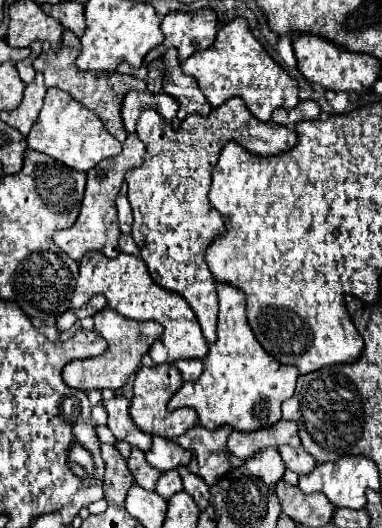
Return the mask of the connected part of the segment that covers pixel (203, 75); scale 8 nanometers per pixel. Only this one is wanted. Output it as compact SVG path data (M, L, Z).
M234 18L224 24L210 48L196 52L182 62L182 72L198 82L202 94L214 108L232 96L240 96L248 110L262 122L268 122L276 108L284 106L290 110L298 104L298 82L268 56L260 40L252 34L246 18Z

